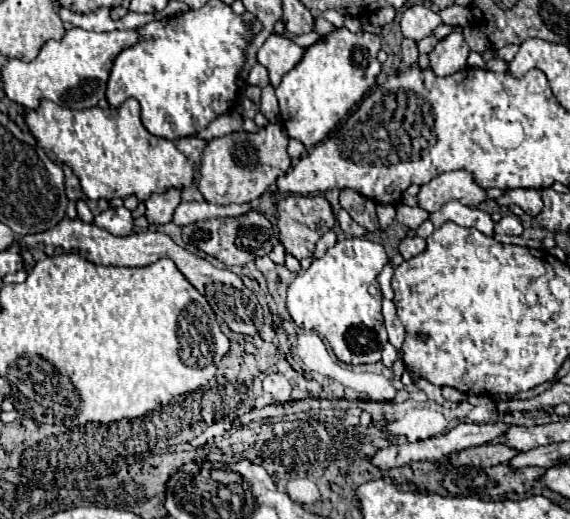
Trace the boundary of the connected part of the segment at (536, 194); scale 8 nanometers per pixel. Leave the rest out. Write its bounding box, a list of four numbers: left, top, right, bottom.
[496,189,542,217]

